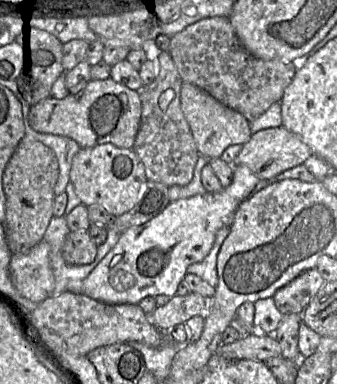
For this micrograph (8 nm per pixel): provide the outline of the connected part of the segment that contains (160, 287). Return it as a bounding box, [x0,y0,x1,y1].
[66,165,260,304]

